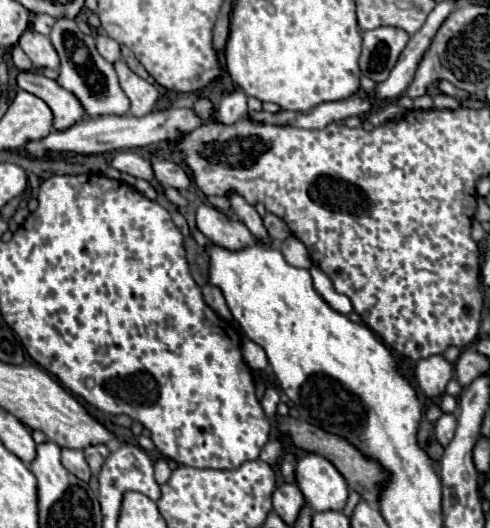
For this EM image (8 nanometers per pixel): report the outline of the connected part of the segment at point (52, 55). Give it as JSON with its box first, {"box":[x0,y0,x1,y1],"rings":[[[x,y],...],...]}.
{"box":[19,30,59,68],"rings":[[[25,30],[25,34],[19,40],[19,46],[37,68],[59,68],[59,56],[47,36],[33,30]]]}

